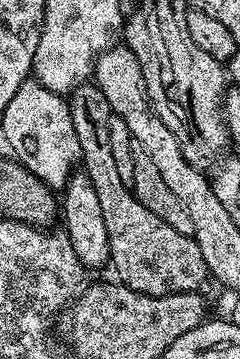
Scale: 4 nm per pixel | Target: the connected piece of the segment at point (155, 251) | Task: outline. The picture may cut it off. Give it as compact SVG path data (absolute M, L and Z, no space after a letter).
M86 82L71 92L70 104L74 133L80 146L79 162L84 163L83 174L90 177L90 185L102 208L106 233L110 237L110 267L116 270L115 278L143 295L177 295L200 289L209 274L196 240L166 225L158 213L150 213L150 209L136 199L133 188L118 177L118 165L114 165L114 152L110 149L110 121L113 116L110 101L106 101L99 87Z

